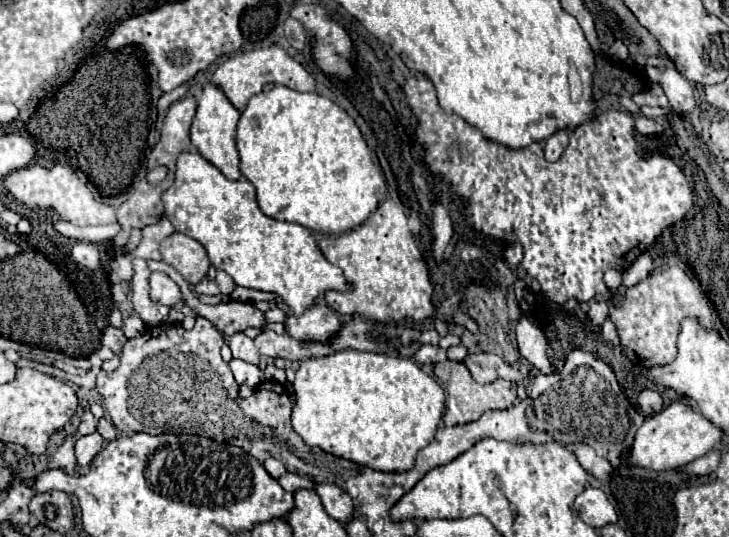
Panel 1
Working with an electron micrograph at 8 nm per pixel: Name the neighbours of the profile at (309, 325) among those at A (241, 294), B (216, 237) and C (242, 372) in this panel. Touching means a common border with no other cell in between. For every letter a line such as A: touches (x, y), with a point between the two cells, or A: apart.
A: apart
B: touches (303, 312)
C: apart

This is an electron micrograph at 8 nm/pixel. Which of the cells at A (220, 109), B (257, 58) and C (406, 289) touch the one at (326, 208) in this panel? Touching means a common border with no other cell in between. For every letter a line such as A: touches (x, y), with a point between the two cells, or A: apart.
A: touches (236, 146)
B: touches (292, 89)
C: touches (356, 225)

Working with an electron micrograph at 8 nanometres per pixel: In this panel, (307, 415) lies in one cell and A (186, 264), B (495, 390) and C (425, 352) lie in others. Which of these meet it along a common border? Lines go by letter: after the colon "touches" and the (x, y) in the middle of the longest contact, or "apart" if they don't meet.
A: apart
B: touches (444, 394)
C: touches (417, 362)

